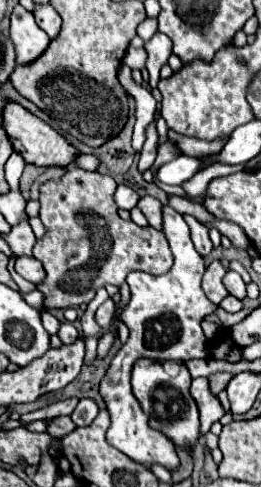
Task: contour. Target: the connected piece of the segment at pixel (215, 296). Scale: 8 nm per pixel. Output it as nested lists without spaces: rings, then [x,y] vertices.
[[[212,261],[212,263],[210,263],[210,275],[206,275],[206,277],[204,277],[204,283],[202,283],[206,297],[208,297],[212,303],[216,303],[216,305],[228,295],[226,287],[224,287],[224,283],[222,283],[222,277],[224,277],[224,275],[226,275],[226,269],[222,267],[222,263],[220,263],[220,261]]]

